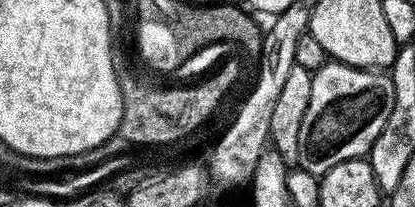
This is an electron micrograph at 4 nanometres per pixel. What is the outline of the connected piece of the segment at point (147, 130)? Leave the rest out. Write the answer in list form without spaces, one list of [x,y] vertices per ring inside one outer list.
[[[228,60],[213,76],[205,78],[201,84],[188,84],[185,88],[147,88],[139,84],[132,76],[120,76],[120,93],[124,99],[124,109],[120,119],[119,135],[128,141],[129,145],[136,144],[172,144],[183,136],[188,136],[199,124],[208,120],[208,115],[224,100],[224,95],[232,88],[232,83],[240,76],[240,64],[236,60]]]

